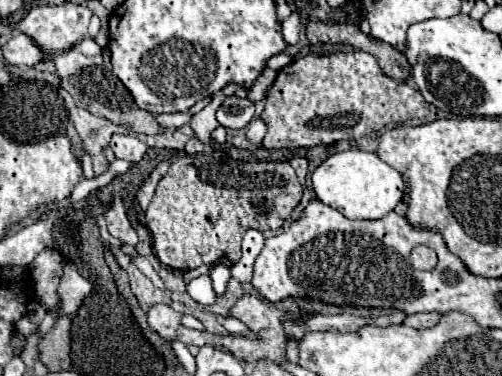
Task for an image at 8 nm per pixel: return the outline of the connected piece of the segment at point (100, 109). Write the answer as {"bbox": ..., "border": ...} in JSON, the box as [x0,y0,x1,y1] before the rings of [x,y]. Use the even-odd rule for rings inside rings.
{"bbox":[61,66,161,134],"border":[[[103,66],[83,68],[81,72],[77,72],[69,78],[63,78],[61,86],[73,96],[73,100],[79,108],[85,108],[95,116],[101,116],[101,118],[107,118],[113,124],[125,126],[127,130],[131,130],[135,134],[159,134],[161,132],[161,126],[157,124],[157,120],[149,112],[141,110],[135,104],[129,90],[123,86],[123,82],[117,76],[113,76],[109,70],[105,70]]]}

